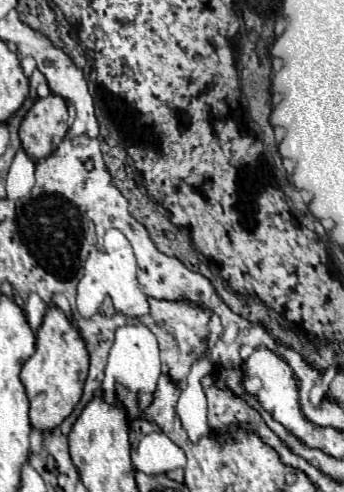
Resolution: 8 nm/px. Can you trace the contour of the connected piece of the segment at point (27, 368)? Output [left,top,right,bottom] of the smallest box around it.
[21,305,89,435]

